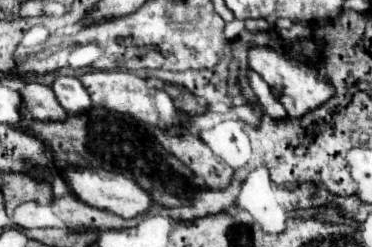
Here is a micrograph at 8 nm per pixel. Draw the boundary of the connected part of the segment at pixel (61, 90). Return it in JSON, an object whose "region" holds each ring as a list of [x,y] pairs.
{"region":[[[58,75],[54,79],[54,83],[50,85],[50,89],[54,91],[58,103],[70,113],[84,113],[92,107],[90,97],[86,93],[86,89],[82,87],[82,83],[74,77],[66,77],[66,75]]]}

